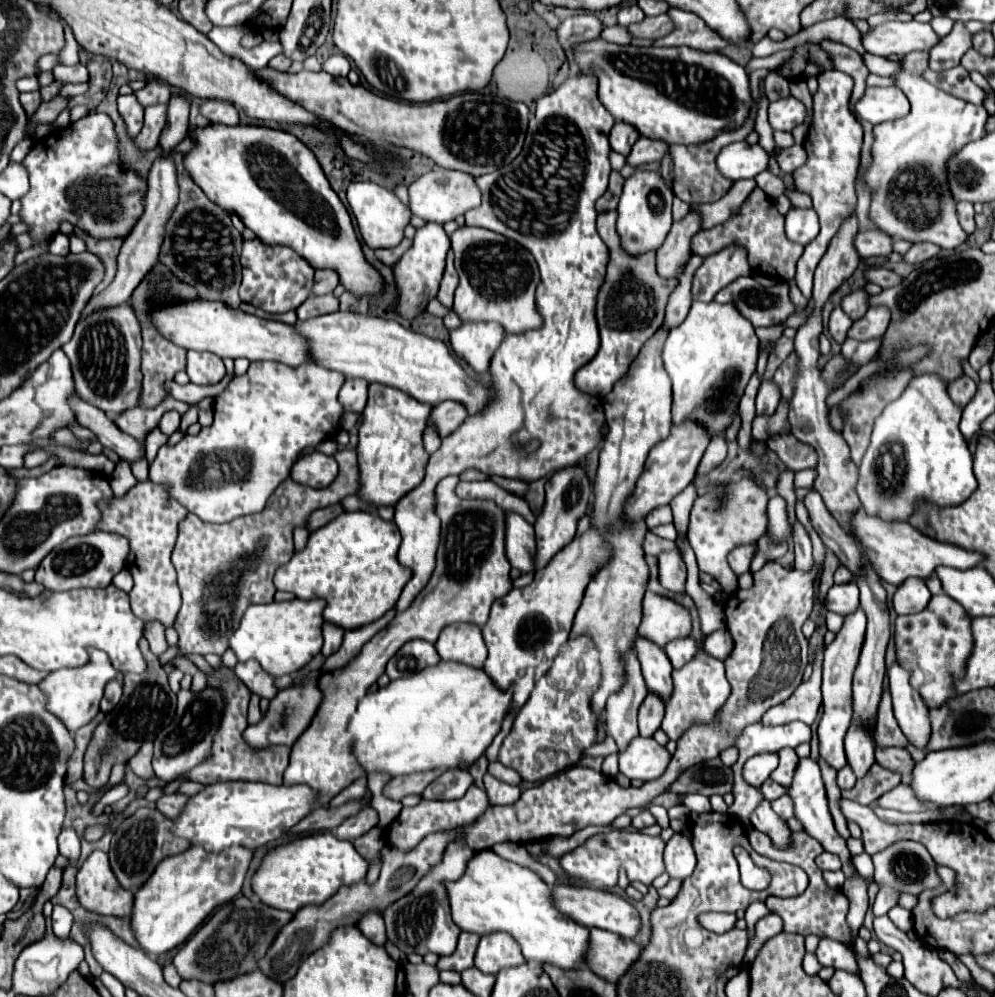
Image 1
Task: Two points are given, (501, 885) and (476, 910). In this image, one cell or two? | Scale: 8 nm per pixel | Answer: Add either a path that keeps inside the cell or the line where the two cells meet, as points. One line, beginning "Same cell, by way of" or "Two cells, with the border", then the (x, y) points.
Same cell, by way of (482, 908)

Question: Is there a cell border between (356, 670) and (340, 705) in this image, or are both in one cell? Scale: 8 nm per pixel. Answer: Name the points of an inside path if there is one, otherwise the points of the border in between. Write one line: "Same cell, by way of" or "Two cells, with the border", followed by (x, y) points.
Same cell, by way of (343, 684)

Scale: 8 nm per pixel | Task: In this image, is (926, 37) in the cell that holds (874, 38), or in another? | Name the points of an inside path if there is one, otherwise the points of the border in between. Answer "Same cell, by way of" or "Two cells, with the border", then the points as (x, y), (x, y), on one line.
Same cell, by way of (900, 37)

